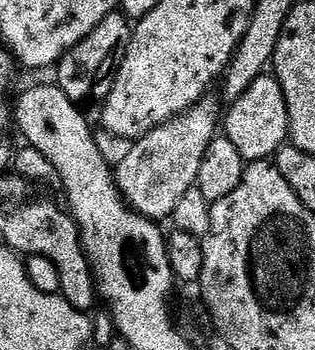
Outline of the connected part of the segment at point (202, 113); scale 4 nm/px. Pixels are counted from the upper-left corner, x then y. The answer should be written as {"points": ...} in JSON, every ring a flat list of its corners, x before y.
{"points":[[203,98,185,113,134,139,130,143,131,151,120,160,119,167,114,167,115,182,124,202,141,216,152,220,170,219,181,196,196,189,205,148,209,148,221,126,221,110,219,114,219,106,213,98]]}

